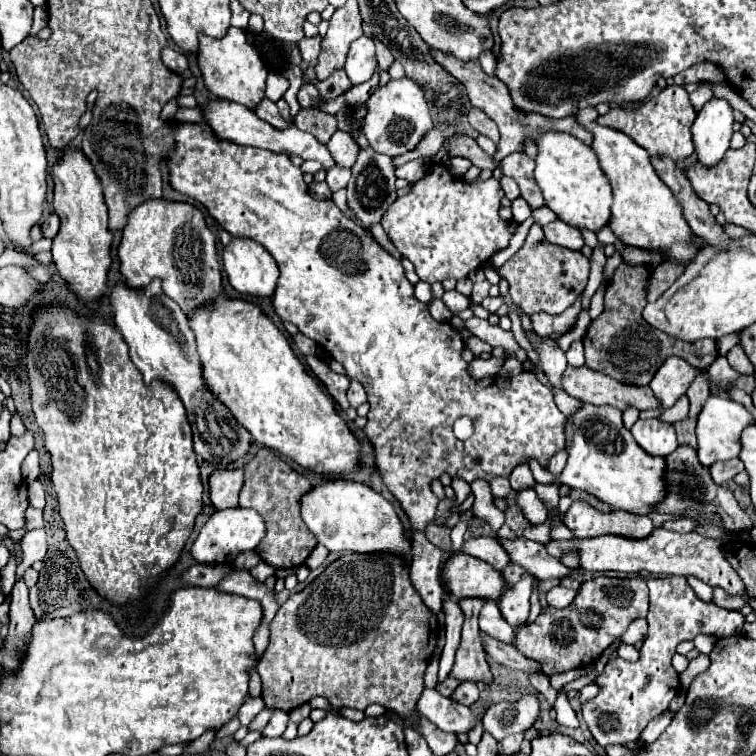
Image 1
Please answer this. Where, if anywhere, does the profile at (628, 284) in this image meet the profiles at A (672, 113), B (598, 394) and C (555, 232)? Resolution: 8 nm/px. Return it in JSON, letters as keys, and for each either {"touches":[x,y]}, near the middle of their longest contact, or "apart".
{"A":"apart","B":{"touches":[614,377]},"C":"apart"}

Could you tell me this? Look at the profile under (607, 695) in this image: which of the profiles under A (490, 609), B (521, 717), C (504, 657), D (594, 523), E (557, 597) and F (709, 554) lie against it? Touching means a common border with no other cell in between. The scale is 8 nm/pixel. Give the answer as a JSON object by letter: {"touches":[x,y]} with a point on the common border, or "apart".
{"A":"apart","B":"apart","C":"apart","D":"apart","E":"apart","F":{"touches":[668,574]}}

